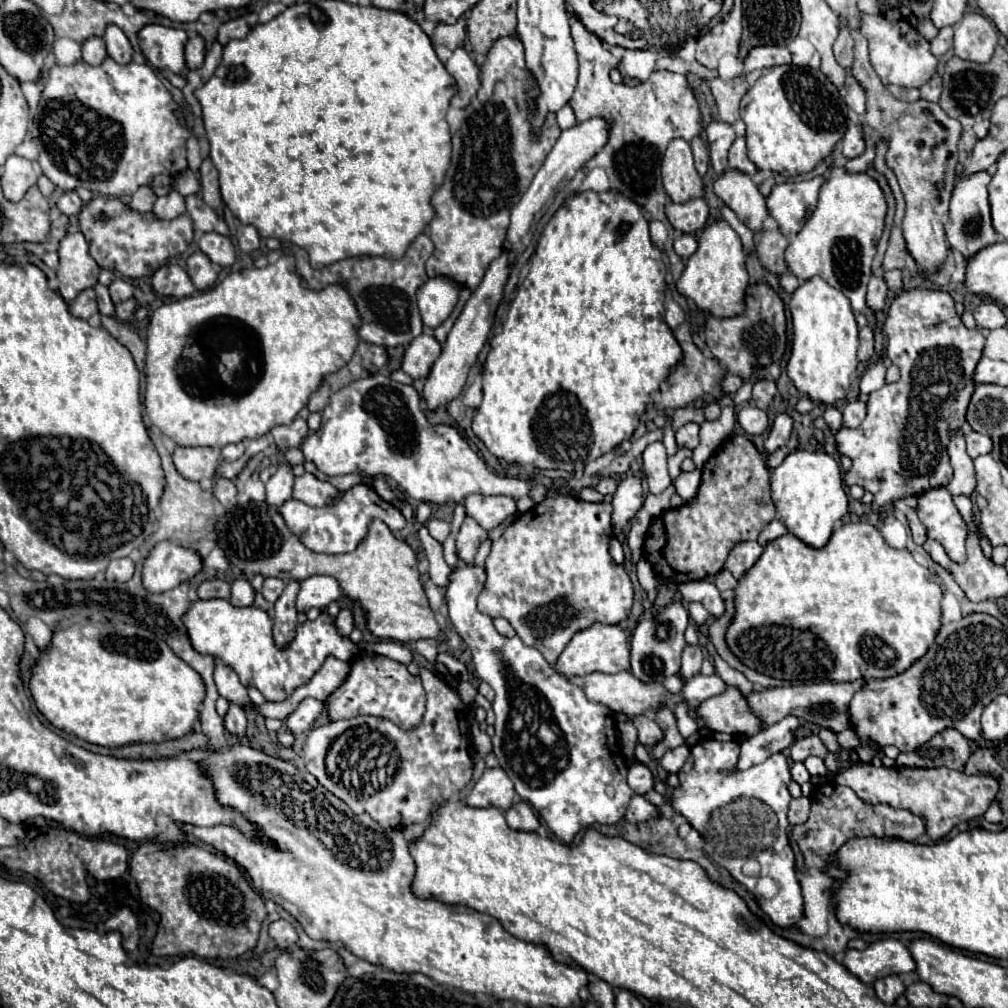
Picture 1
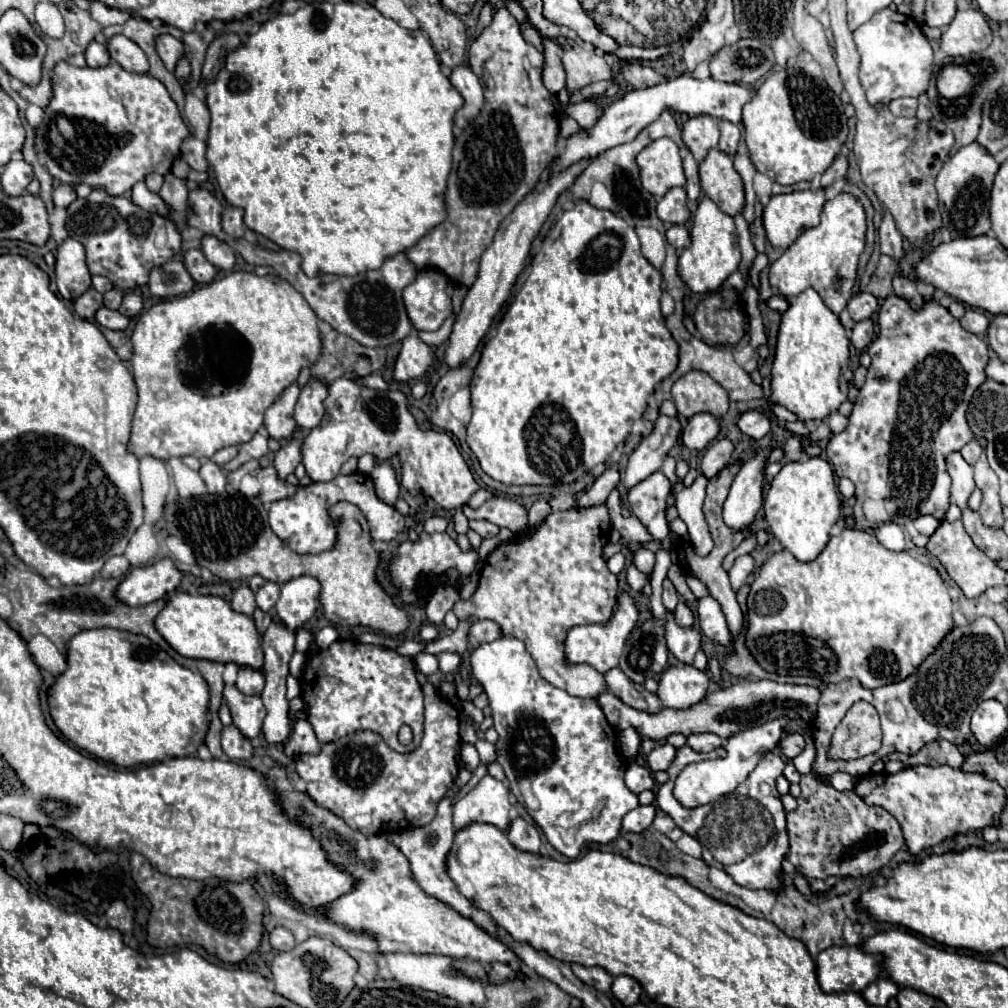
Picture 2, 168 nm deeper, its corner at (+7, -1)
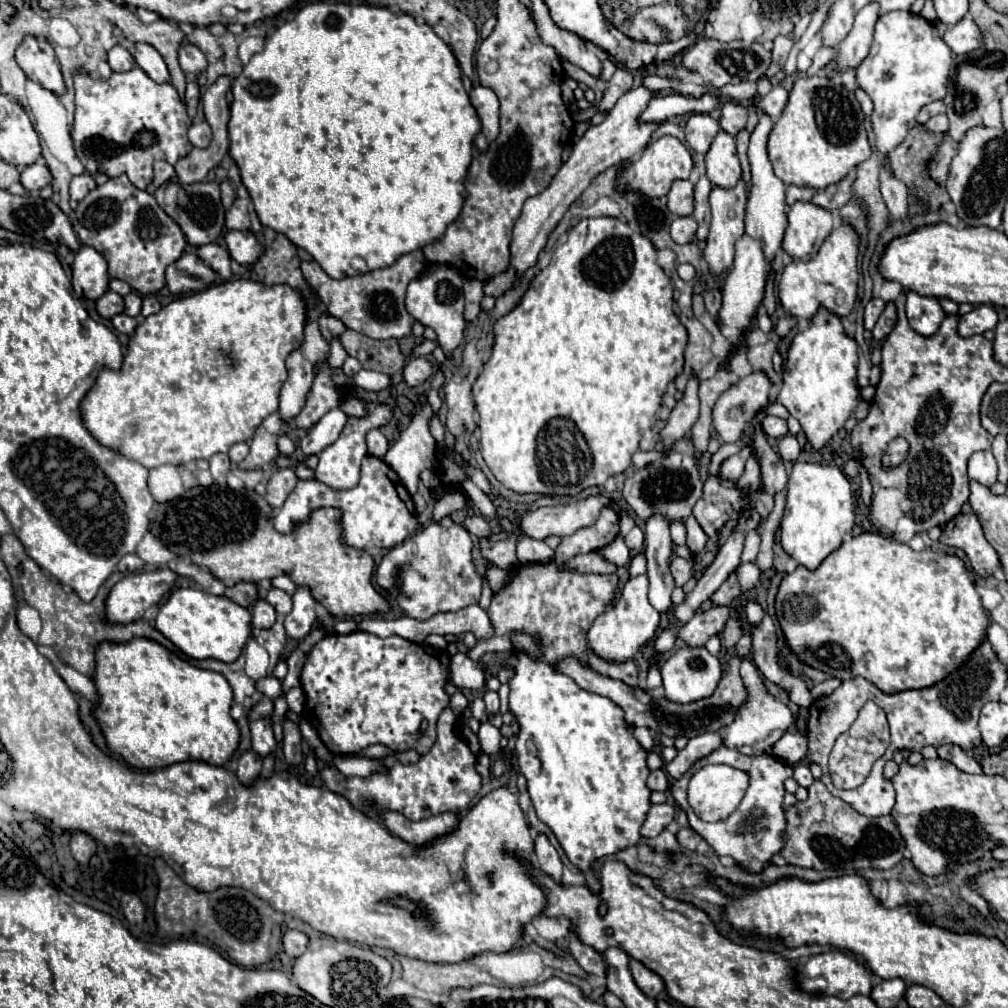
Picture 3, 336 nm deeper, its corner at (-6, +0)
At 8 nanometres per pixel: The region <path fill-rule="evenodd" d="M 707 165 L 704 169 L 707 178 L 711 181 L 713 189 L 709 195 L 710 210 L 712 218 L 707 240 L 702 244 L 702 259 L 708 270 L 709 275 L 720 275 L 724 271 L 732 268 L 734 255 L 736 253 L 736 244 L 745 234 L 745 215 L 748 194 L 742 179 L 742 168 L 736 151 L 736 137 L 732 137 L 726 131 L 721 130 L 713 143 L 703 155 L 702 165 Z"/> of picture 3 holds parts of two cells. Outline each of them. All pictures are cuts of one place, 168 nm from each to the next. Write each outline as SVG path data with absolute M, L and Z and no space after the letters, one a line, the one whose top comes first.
M721 130L715 136L709 151L703 155L702 165L704 161L705 165L707 165L704 173L706 173L707 178L714 186L721 187L721 189L733 189L733 187L737 186L739 180L742 179L741 163L736 151L736 137L732 137L726 131Z
M743 179L739 180L737 186L733 189L721 189L721 187L713 186L709 195L710 210L712 218L707 240L702 244L702 259L708 270L709 275L720 275L724 271L732 268L734 263L734 255L736 253L736 244L745 234L745 215L748 194Z

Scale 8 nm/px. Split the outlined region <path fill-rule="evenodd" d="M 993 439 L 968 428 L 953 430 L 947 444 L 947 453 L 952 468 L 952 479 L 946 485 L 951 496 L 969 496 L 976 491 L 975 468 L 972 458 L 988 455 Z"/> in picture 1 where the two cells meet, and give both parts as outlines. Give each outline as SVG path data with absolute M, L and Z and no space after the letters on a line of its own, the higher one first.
M965 428L964 437L969 457L975 458L979 457L979 455L988 455L991 453L993 439L989 435L983 435L982 433Z
M964 429L952 431L946 450L953 472L951 482L946 485L946 489L953 497L969 496L976 491L976 479L973 460L966 451Z

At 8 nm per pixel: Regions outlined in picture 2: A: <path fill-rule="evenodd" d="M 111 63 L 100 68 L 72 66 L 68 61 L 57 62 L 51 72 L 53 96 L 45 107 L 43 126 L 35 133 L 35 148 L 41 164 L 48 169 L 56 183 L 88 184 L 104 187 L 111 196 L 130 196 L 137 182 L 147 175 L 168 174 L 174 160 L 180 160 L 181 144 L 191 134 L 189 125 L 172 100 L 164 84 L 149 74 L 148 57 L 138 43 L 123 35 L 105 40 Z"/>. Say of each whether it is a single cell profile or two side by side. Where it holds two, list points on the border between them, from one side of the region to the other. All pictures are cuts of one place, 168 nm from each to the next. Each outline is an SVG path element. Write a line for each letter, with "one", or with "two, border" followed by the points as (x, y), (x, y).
A: two, border (111, 61), (117, 62), (127, 71), (148, 73)

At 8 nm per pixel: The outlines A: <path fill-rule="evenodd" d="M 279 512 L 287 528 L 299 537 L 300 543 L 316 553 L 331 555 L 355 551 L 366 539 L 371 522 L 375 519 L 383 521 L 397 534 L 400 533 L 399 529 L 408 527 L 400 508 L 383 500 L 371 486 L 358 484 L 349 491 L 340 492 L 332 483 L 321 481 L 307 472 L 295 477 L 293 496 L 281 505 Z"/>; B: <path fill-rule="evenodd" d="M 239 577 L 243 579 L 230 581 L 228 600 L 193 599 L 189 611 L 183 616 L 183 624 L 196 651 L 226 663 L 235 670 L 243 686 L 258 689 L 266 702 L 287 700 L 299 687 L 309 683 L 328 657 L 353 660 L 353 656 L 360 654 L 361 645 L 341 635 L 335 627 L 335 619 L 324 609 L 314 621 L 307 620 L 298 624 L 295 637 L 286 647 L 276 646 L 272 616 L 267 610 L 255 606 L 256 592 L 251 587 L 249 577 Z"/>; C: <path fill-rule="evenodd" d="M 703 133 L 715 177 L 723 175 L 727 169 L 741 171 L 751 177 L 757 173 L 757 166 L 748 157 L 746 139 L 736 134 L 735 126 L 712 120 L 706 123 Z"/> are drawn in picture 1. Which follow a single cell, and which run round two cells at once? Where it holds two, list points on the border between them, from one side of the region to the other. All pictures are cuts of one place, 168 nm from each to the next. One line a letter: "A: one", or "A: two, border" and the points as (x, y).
A: two, border (342, 492), (337, 500), (319, 507), (312, 506), (297, 498), (292, 498)
B: two, border (227, 600), (235, 606), (254, 604)
C: two, border (738, 136), (727, 152), (727, 168)

